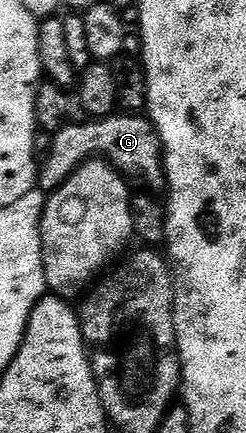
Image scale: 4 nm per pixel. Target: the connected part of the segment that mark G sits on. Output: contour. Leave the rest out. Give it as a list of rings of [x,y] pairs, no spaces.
[[[113,114],[85,119],[85,124],[69,122],[51,137],[48,157],[43,157],[38,168],[38,188],[45,194],[56,191],[80,169],[81,164],[93,158],[103,158],[129,181],[141,180],[145,189],[163,189],[164,149],[160,147],[160,135],[151,120],[144,114]]]

